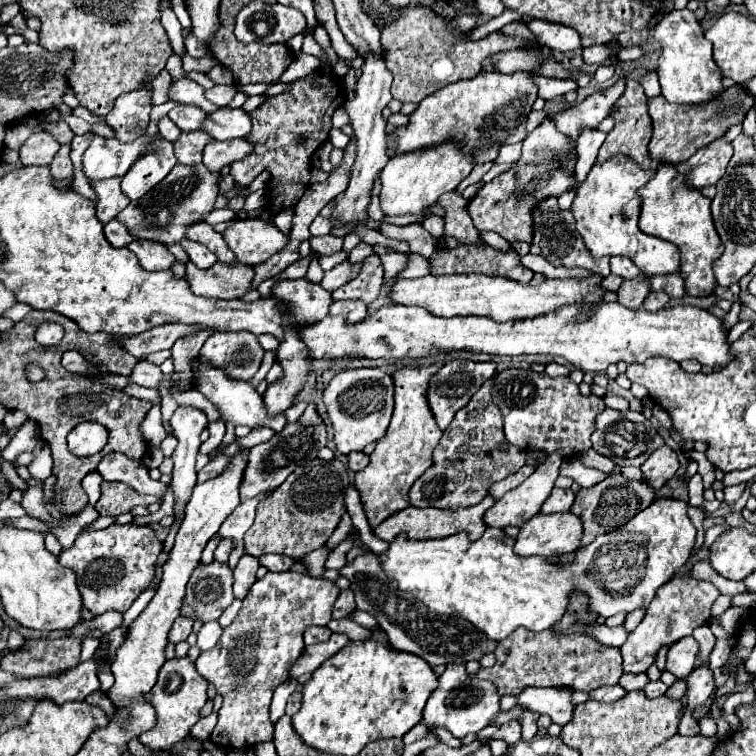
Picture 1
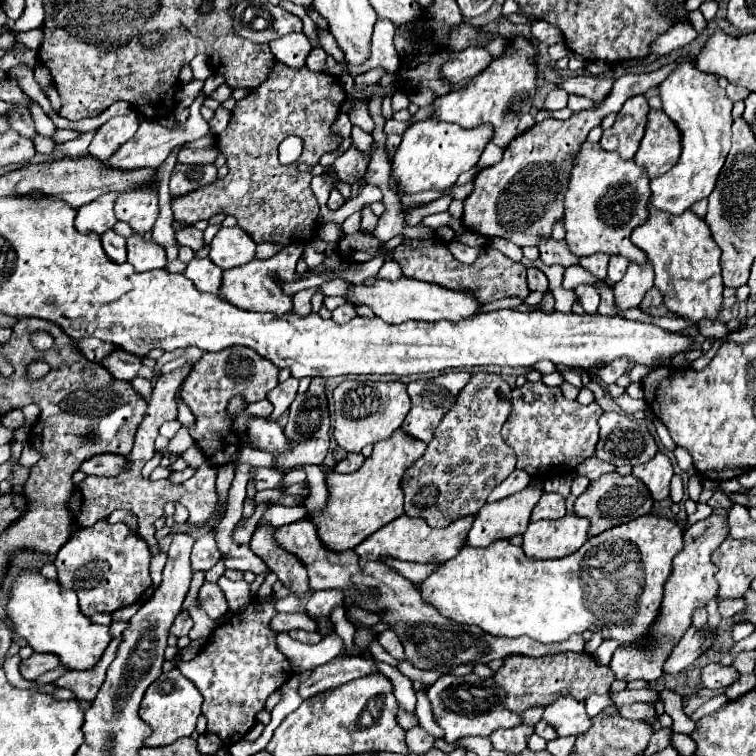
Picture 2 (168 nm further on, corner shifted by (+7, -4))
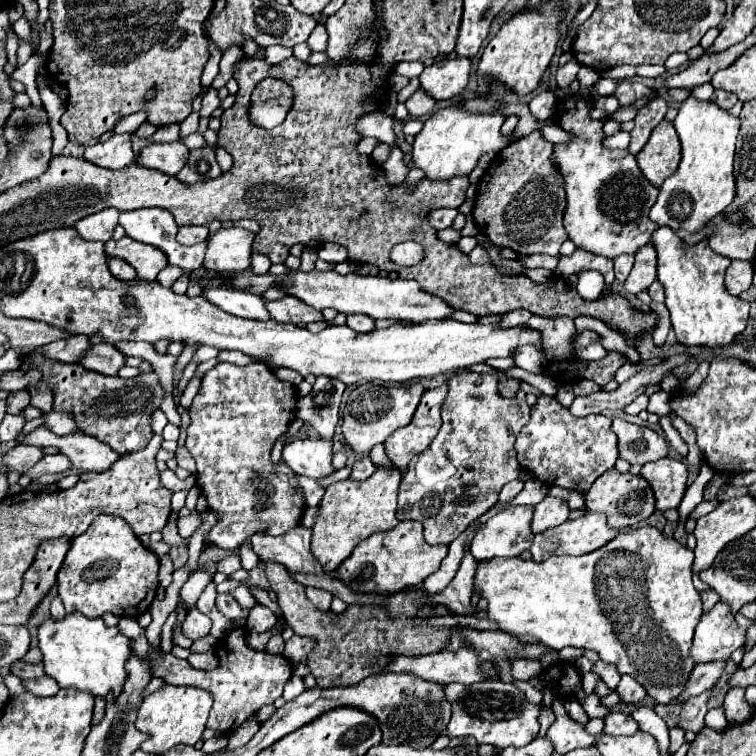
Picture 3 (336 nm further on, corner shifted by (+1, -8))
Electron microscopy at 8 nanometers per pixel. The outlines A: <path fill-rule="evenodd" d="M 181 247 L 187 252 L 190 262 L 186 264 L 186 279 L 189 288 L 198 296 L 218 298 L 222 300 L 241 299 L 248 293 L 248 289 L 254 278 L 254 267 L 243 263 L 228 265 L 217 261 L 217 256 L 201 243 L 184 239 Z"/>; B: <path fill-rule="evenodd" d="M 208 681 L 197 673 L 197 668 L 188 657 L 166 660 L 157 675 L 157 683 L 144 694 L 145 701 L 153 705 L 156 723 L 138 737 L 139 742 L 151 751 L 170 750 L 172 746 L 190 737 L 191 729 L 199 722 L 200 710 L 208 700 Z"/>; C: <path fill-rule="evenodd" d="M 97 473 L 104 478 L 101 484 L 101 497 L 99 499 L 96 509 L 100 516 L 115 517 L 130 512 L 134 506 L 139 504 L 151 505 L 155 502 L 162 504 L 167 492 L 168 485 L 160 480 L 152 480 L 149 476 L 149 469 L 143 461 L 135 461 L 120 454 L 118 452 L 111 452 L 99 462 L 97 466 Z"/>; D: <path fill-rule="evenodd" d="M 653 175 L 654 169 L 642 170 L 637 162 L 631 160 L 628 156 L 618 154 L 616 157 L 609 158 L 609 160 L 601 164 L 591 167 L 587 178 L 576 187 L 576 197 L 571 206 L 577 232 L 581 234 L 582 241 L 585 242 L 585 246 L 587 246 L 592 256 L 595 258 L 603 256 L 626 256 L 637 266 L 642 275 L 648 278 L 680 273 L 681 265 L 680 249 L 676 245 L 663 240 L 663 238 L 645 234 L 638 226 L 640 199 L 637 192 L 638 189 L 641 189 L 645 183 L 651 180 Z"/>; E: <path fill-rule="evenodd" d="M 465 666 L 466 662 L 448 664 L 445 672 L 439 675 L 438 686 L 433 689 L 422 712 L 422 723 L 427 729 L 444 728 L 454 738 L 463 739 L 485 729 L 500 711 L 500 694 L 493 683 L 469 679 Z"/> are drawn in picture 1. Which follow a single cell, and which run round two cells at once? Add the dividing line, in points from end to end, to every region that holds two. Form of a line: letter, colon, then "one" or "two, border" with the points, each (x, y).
A: two, border (190, 262), (203, 269), (217, 262)
B: one
C: two, border (104, 481), (123, 481), (141, 494), (155, 496), (158, 501)
D: one
E: one

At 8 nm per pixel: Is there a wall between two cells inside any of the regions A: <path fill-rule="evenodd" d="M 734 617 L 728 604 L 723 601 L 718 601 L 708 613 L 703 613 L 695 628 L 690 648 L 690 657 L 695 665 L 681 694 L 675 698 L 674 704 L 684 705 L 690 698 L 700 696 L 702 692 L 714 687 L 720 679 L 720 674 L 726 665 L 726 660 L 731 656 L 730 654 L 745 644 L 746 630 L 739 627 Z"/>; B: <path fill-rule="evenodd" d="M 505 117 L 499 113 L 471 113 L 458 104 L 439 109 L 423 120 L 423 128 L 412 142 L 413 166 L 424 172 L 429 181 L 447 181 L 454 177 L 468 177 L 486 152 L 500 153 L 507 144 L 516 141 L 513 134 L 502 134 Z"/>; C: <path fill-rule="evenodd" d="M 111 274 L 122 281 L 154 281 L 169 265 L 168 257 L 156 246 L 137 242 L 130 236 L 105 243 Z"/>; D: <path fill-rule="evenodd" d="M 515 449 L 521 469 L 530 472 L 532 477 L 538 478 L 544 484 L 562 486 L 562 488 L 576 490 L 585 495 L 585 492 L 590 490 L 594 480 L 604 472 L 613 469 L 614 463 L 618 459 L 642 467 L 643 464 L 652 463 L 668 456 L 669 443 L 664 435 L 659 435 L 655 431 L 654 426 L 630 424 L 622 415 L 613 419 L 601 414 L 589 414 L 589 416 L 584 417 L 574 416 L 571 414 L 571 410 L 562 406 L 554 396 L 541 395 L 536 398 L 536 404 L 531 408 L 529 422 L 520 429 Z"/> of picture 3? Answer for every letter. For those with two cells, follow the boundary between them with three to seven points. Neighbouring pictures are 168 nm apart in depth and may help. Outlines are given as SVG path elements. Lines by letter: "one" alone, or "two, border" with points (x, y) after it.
A: two, border (725, 661), (719, 660), (695, 664)
B: one
C: two, border (109, 257), (117, 255), (124, 258), (135, 270), (137, 278)
D: two, border (612, 419), (610, 428), (616, 437), (616, 448), (619, 458)

